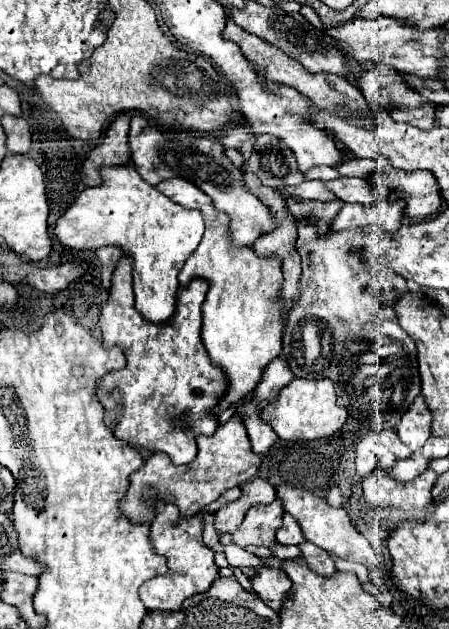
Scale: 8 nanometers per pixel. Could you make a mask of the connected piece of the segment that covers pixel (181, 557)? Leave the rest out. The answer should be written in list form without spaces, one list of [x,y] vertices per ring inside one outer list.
[[[163,502],[159,504],[157,516],[151,522],[149,542],[153,544],[155,554],[167,558],[167,566],[169,566],[171,574],[155,576],[139,588],[139,596],[141,596],[143,604],[147,606],[147,610],[151,610],[151,612],[153,610],[159,610],[159,612],[179,610],[185,598],[205,592],[215,582],[215,578],[219,578],[217,566],[213,562],[213,552],[203,544],[201,530],[203,530],[203,524],[201,524],[199,516],[185,518],[185,516],[179,516],[175,506],[163,504]]]

